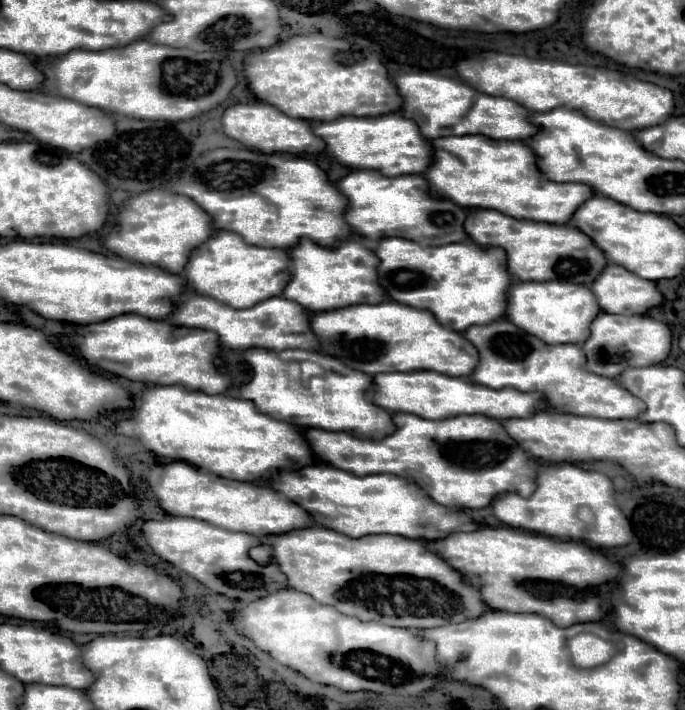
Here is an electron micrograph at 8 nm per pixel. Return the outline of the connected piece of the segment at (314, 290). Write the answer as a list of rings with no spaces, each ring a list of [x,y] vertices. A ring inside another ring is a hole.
[[[302,239],[292,251],[292,283],[284,289],[284,297],[308,307],[308,311],[322,313],[350,305],[378,305],[386,301],[386,291],[378,283],[380,259],[360,241],[342,241],[338,249],[324,249],[308,239]]]

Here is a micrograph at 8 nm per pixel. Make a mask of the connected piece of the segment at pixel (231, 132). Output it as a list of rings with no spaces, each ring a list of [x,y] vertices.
[[[248,103],[234,105],[222,115],[222,129],[228,137],[244,143],[260,153],[322,153],[326,149],[324,141],[312,133],[312,123],[306,119],[294,119],[268,103]]]

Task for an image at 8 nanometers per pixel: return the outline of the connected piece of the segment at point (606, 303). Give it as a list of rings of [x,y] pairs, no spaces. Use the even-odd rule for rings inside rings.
[[[620,265],[606,267],[604,275],[600,275],[590,289],[606,313],[638,315],[664,303],[654,281],[646,281]]]

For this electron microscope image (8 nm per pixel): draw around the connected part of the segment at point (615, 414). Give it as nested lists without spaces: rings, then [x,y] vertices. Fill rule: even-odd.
[[[498,319],[490,325],[470,327],[466,335],[480,353],[480,363],[470,375],[470,379],[476,379],[476,383],[484,383],[484,387],[514,387],[518,391],[544,391],[548,395],[550,409],[554,411],[560,409],[572,415],[588,415],[600,419],[636,419],[642,411],[646,411],[646,405],[638,397],[634,397],[628,389],[624,389],[616,379],[608,379],[584,369],[586,359],[582,357],[580,345],[548,345],[538,337],[526,333],[524,329],[516,327],[508,319]]]

